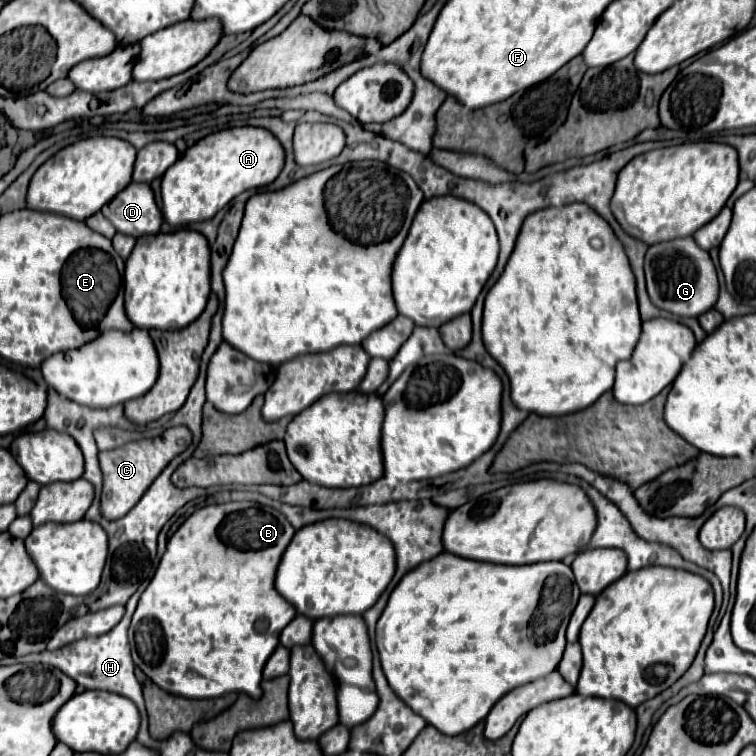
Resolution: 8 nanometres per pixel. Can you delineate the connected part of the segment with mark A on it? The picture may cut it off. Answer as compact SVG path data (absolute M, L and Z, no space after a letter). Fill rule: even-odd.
M235 127L207 135L189 147L163 175L161 199L165 223L171 227L185 227L189 223L213 219L215 213L239 193L273 183L281 173L283 163L283 147L267 129Z

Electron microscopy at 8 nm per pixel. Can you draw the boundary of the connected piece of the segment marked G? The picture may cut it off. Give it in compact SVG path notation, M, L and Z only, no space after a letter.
M691 237L649 247L645 255L647 293L651 303L679 317L699 317L717 303L719 281L707 251L699 249Z

